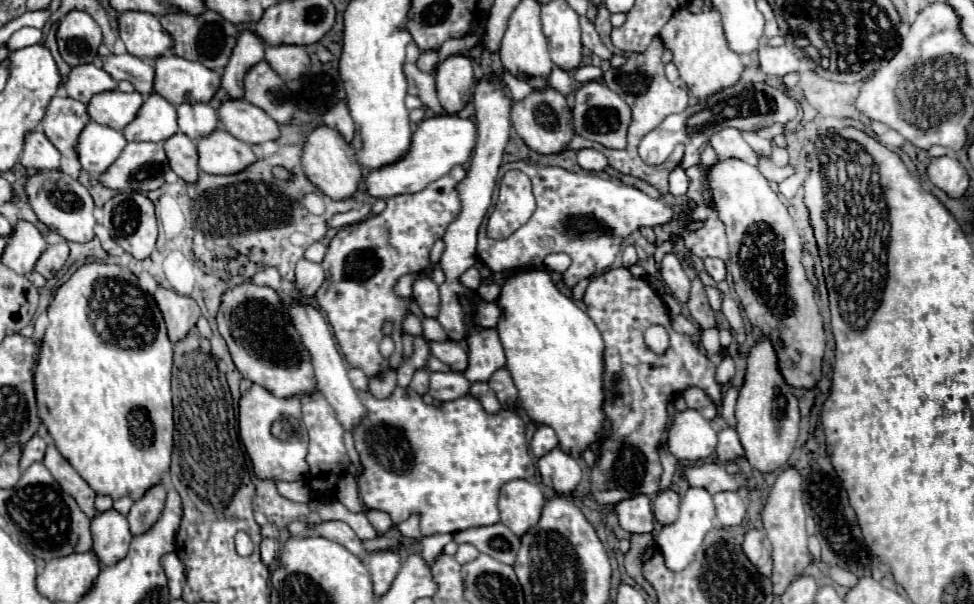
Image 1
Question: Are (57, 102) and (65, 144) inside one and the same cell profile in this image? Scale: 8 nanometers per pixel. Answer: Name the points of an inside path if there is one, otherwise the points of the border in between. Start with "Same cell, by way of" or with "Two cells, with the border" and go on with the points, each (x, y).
Same cell, by way of (50, 123), (69, 140)

